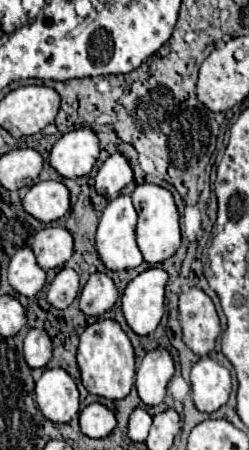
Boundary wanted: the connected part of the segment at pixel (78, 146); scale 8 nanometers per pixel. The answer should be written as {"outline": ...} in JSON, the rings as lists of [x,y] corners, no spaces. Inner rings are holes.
{"outline":[[[77,128],[55,142],[51,150],[51,166],[63,178],[79,178],[91,172],[99,152],[99,134],[91,128]]]}

